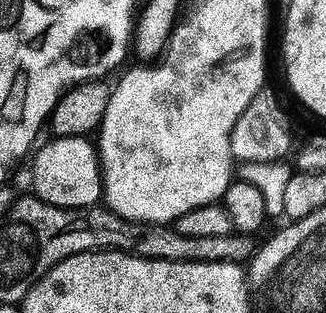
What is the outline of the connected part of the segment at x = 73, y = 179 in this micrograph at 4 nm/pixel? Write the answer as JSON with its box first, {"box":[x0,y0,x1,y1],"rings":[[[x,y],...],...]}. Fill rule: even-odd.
{"box":[32,136,103,208],"rings":[[[83,136],[53,138],[50,141],[50,144],[42,143],[32,157],[32,160],[34,159],[32,191],[40,200],[56,208],[98,207],[103,200],[103,185],[101,162],[94,141]]]}

